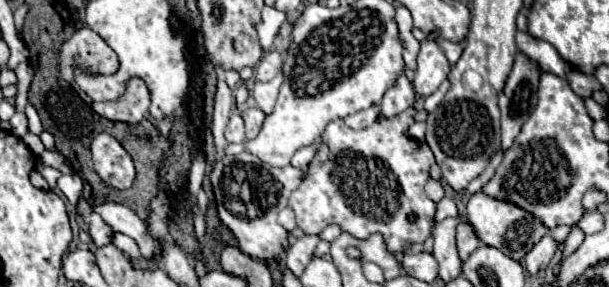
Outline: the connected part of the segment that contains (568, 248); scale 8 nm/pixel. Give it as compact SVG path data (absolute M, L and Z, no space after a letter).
M573 227L573 229L571 229L571 233L569 233L569 237L565 239L563 257L565 257L565 255L569 255L569 253L573 253L573 251L583 243L583 239L585 239L585 233L583 233L579 227Z

